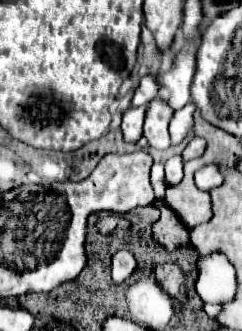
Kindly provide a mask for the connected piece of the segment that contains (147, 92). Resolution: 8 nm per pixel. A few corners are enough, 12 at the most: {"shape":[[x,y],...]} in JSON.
{"shape":[[146,74],[134,92],[132,106],[144,106],[160,92],[156,74]]}

